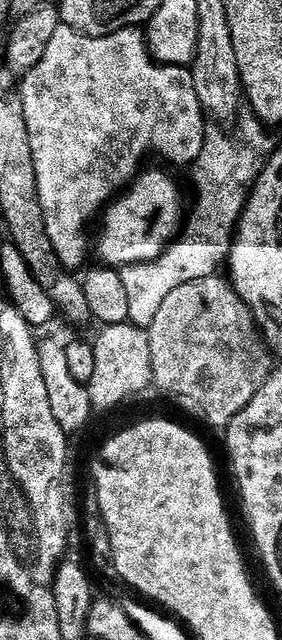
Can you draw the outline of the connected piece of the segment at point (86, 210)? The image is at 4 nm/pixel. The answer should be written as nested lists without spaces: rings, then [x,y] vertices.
[[[61,26],[54,30],[54,38],[50,38],[50,46],[46,46],[46,54],[42,54],[42,62],[34,66],[30,71],[23,73],[24,85],[18,88],[18,94],[24,103],[24,113],[26,114],[26,130],[30,130],[30,150],[32,151],[32,161],[34,162],[34,174],[36,175],[36,185],[38,186],[38,198],[42,206],[42,218],[46,222],[46,234],[54,246],[54,254],[64,263],[64,267],[69,270],[77,270],[84,264],[88,252],[90,256],[90,236],[88,240],[88,223],[92,219],[99,217],[105,207],[112,203],[114,197],[125,191],[128,185],[140,175],[145,167],[144,159],[151,152],[157,152],[164,160],[169,160],[172,164],[191,165],[193,160],[198,158],[204,145],[206,127],[205,110],[196,94],[194,80],[191,69],[184,66],[169,66],[158,64],[148,51],[148,42],[143,31],[136,28],[123,28],[109,36],[83,36],[73,28]]]

